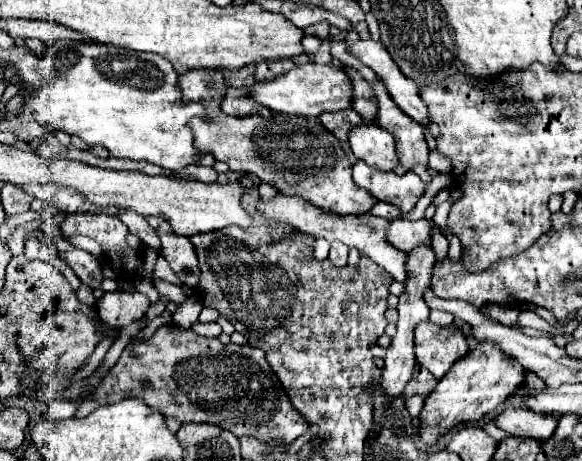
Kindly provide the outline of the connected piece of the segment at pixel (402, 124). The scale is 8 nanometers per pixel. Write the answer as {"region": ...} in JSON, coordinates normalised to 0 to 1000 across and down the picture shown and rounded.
{"region":[[[656,178],[639,182],[649,217],[649,260],[646,269],[667,282],[680,299],[680,330],[687,356],[698,369],[708,369],[715,356],[735,360],[735,317],[729,304],[729,278],[701,256],[670,213]]]}

